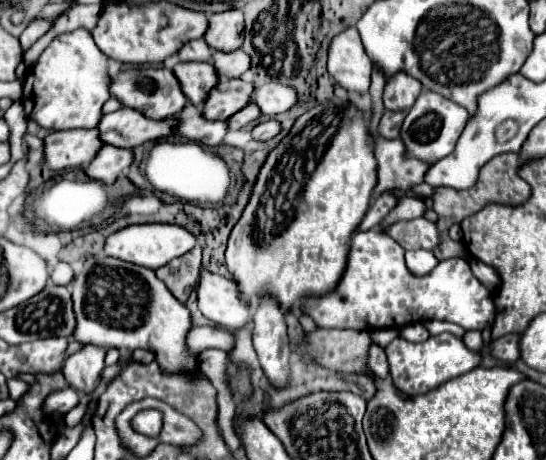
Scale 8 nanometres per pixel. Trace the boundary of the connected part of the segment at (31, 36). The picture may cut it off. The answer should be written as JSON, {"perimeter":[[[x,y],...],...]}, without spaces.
{"perimeter":[[[36,18],[20,36],[20,44],[24,50],[28,50],[40,36],[44,36],[52,26],[52,20],[46,20],[46,18]]]}

